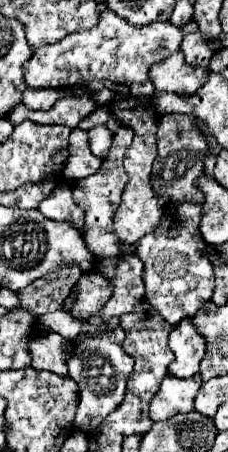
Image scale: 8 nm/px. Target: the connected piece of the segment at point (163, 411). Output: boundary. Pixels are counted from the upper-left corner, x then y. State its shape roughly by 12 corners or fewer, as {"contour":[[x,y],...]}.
{"contour":[[165,377],[149,405],[153,421],[193,411],[201,377]]}

